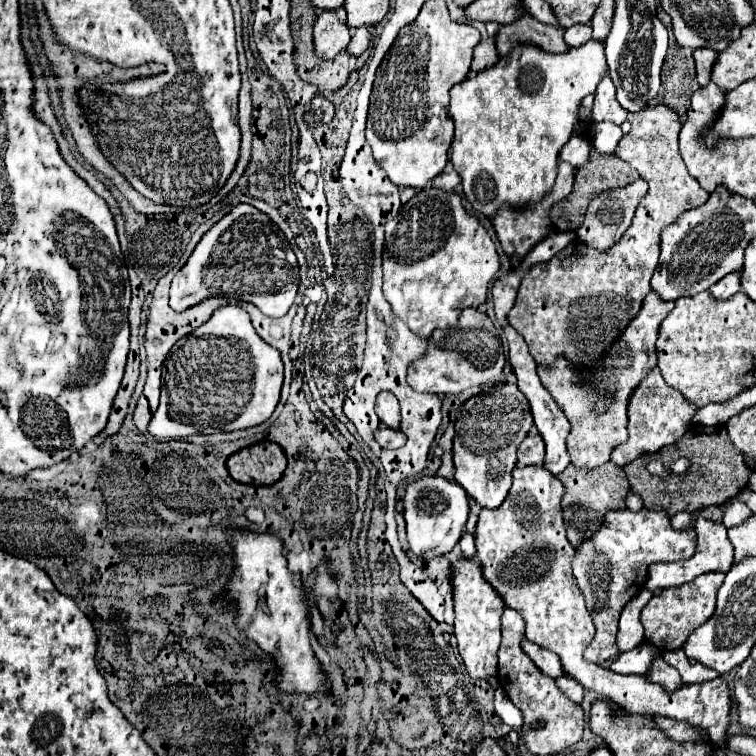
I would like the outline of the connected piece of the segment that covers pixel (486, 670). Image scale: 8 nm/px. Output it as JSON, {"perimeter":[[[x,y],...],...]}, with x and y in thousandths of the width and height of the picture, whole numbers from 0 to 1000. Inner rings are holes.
{"perimeter":[[[608,739],[598,750],[598,771],[601,771],[601,840],[606,848],[608,869],[622,890],[622,896],[643,898],[646,893],[656,893],[659,888],[659,856],[661,856],[661,813],[667,808],[667,795],[659,784],[640,769],[635,747],[630,742]]]}

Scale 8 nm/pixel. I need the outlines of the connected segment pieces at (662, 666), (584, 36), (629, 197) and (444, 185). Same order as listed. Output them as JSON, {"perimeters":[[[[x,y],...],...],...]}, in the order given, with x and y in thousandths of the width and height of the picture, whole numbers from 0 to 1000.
{"perimeters":[[[[870,869],[870,872],[865,874],[865,880],[862,880],[860,888],[854,890],[854,896],[857,896],[860,901],[865,901],[865,903],[876,903],[881,914],[892,914],[894,909],[902,906],[897,888],[894,888],[892,882],[881,880],[881,877],[876,874],[876,869]]],[[[762,30],[759,36],[749,38],[746,52],[749,52],[749,57],[751,57],[754,62],[767,62],[767,60],[772,60],[775,54],[783,52],[783,36],[780,36],[780,33],[772,33],[772,30]]],[[[844,237],[828,247],[802,253],[796,258],[791,258],[788,263],[783,263],[783,269],[778,271],[772,295],[762,306],[765,316],[791,332],[804,332],[807,327],[812,327],[812,321],[817,321],[817,316],[823,316],[823,308],[833,300],[833,295],[839,290],[839,279],[841,279],[844,269],[849,266],[849,261],[854,258],[854,253],[857,253],[857,242],[852,237]]],[[[590,224],[590,226],[585,226],[579,234],[574,234],[571,237],[571,247],[577,247],[577,250],[587,250],[587,253],[598,253],[603,245],[608,242],[608,234],[606,234],[606,229],[601,226],[601,224]]]]}

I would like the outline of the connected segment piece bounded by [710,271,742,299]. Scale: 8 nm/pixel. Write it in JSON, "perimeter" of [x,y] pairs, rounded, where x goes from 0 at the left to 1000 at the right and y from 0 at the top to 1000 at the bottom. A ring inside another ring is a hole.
{"perimeter":[[[974,358],[971,364],[960,364],[960,369],[955,369],[955,374],[947,374],[944,380],[939,380],[939,388],[947,396],[963,396],[971,388],[976,388],[979,382],[981,382],[979,380],[979,361]]]}

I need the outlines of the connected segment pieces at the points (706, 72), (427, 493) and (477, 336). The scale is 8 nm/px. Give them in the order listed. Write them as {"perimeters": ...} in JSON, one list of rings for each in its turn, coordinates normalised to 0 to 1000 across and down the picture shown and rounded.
{"perimeters":[[[[921,65],[918,67],[918,81],[921,81],[921,97],[923,97],[923,110],[926,115],[934,115],[939,110],[939,94],[947,83],[947,67],[942,65]]],[[[579,628],[556,631],[553,636],[542,639],[534,657],[534,687],[542,729],[561,739],[574,739],[595,731],[616,700],[619,679],[619,655],[611,649],[611,644],[606,644],[606,639],[595,639]]],[[[616,409],[611,411],[606,430],[587,438],[574,438],[574,443],[566,448],[563,470],[542,483],[540,507],[553,520],[603,522],[622,512],[656,504],[664,496],[667,480],[667,462],[653,427],[632,409]]]]}

